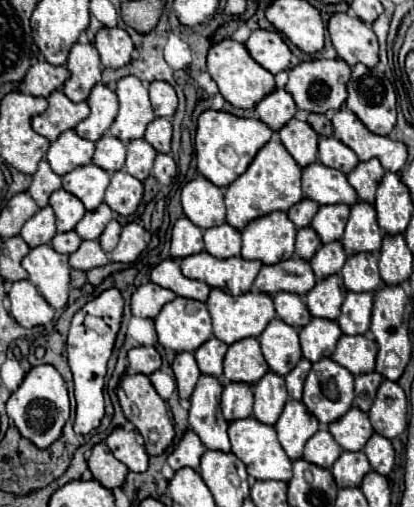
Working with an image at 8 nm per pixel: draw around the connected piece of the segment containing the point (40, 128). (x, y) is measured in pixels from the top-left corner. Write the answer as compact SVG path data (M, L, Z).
M53 92L49 96L49 108L33 118L33 130L55 142L65 130L73 130L81 120L89 116L87 102L71 102L63 92Z

